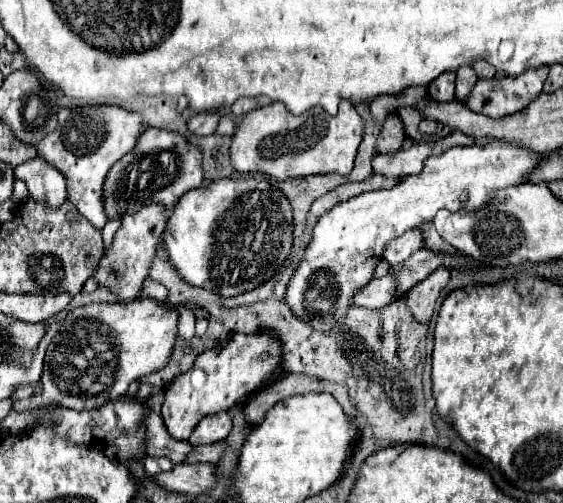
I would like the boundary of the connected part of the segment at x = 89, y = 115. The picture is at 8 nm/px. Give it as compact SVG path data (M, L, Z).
M118 106L66 108L60 110L56 130L34 142L32 146L38 158L54 166L66 178L70 202L78 208L78 212L102 230L106 224L106 214L102 208L104 178L112 164L134 148L134 142L138 140L142 130L142 118Z

